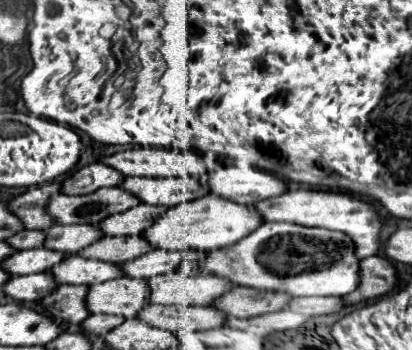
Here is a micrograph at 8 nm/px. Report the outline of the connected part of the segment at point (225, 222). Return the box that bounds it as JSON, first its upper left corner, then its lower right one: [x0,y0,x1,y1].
[140,195,260,251]

